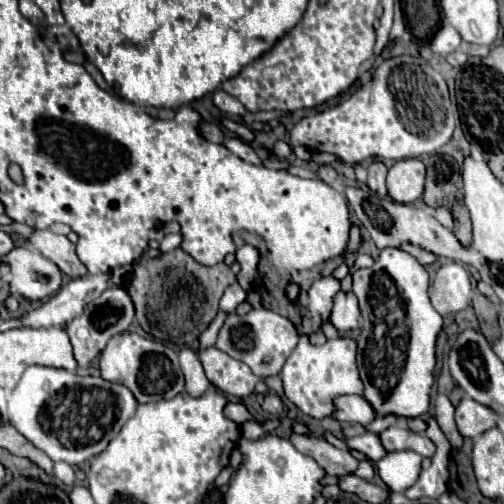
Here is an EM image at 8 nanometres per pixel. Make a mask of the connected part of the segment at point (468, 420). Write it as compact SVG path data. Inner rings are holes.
M462 398L456 408L456 426L464 438L476 438L496 424L496 416L490 408L478 404L472 398Z

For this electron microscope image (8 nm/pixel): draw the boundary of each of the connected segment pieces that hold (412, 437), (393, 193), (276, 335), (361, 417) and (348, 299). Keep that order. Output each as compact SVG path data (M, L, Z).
M396 424L396 426L386 428L380 434L380 440L382 440L382 446L384 446L386 452L414 450L414 452L418 452L424 458L432 458L434 452L436 452L436 446L434 446L434 442L428 436L412 432L404 424Z
M400 160L388 170L388 196L396 202L408 204L424 194L426 166L422 160Z
M266 308L250 310L246 316L230 314L216 340L216 348L230 354L232 358L248 364L250 370L260 378L276 376L282 370L290 352L296 348L296 344L298 344L298 332L296 332L294 324L288 318L284 318L272 310L266 310Z
M338 396L334 398L334 414L332 418L338 422L352 422L352 424L370 424L374 420L372 406L362 396Z
M338 292L336 298L334 298L332 314L330 314L332 326L340 334L346 334L346 332L360 328L358 320L360 320L360 310L358 310L358 300L356 300L354 292L348 292L348 294Z

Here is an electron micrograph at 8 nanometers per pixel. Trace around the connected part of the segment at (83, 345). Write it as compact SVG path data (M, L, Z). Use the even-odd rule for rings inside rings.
M108 288L100 298L96 298L92 304L86 306L84 314L74 318L66 328L68 328L68 334L70 334L70 340L74 344L74 356L76 356L76 362L80 366L86 366L90 364L98 354L100 354L100 348L116 334L122 334L130 328L130 324L134 322L136 318L136 310L134 310L134 302L130 298L130 294L124 290L124 288Z

